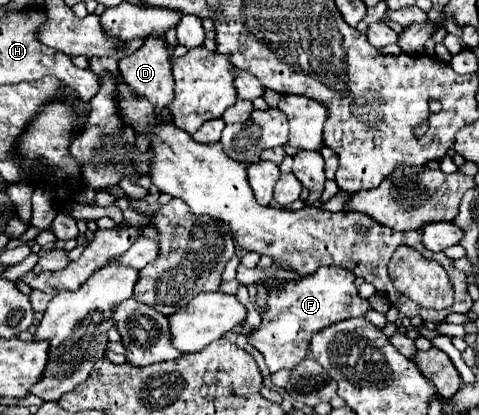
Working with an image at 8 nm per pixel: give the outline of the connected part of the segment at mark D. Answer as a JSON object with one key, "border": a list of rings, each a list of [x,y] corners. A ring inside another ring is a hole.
{"border":[[[148,38],[144,44],[132,54],[126,56],[118,62],[120,70],[120,80],[140,98],[146,98],[150,104],[154,104],[156,114],[160,114],[174,98],[174,78],[172,78],[172,68],[170,68],[170,54],[168,46],[162,38]]]}

